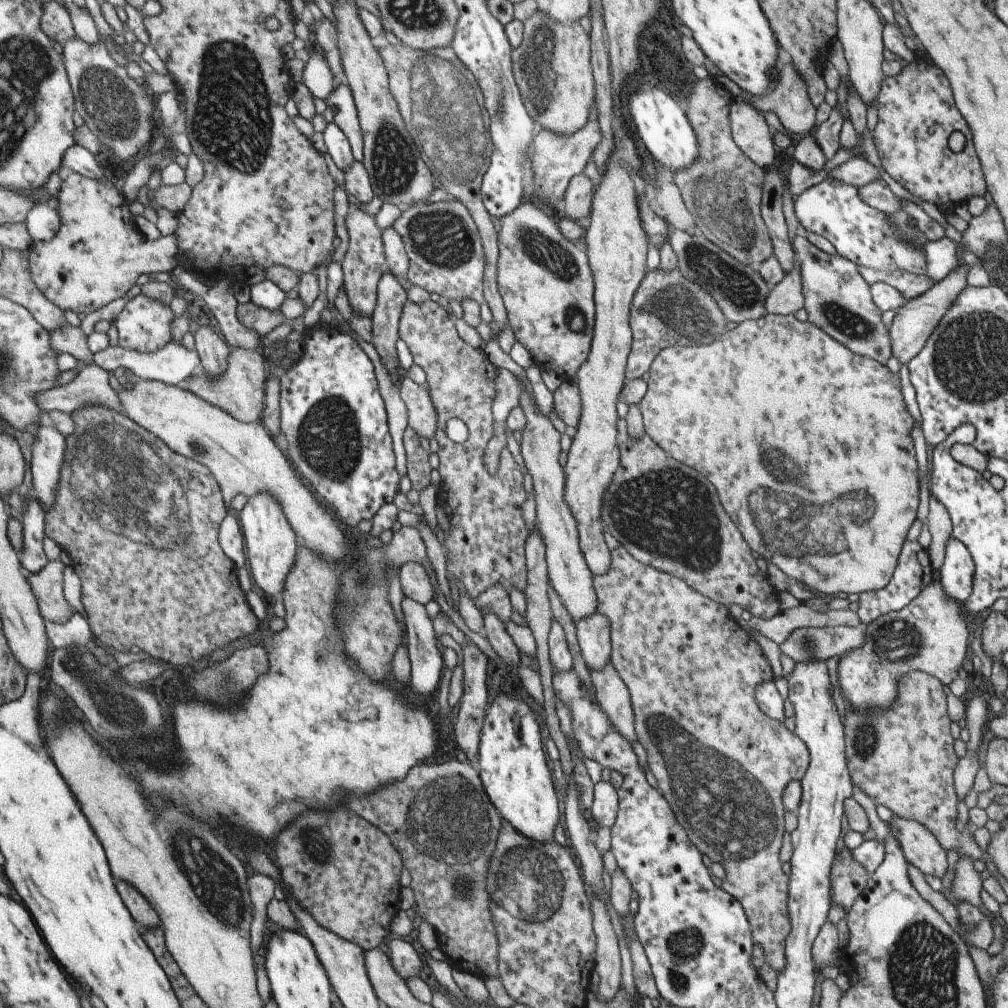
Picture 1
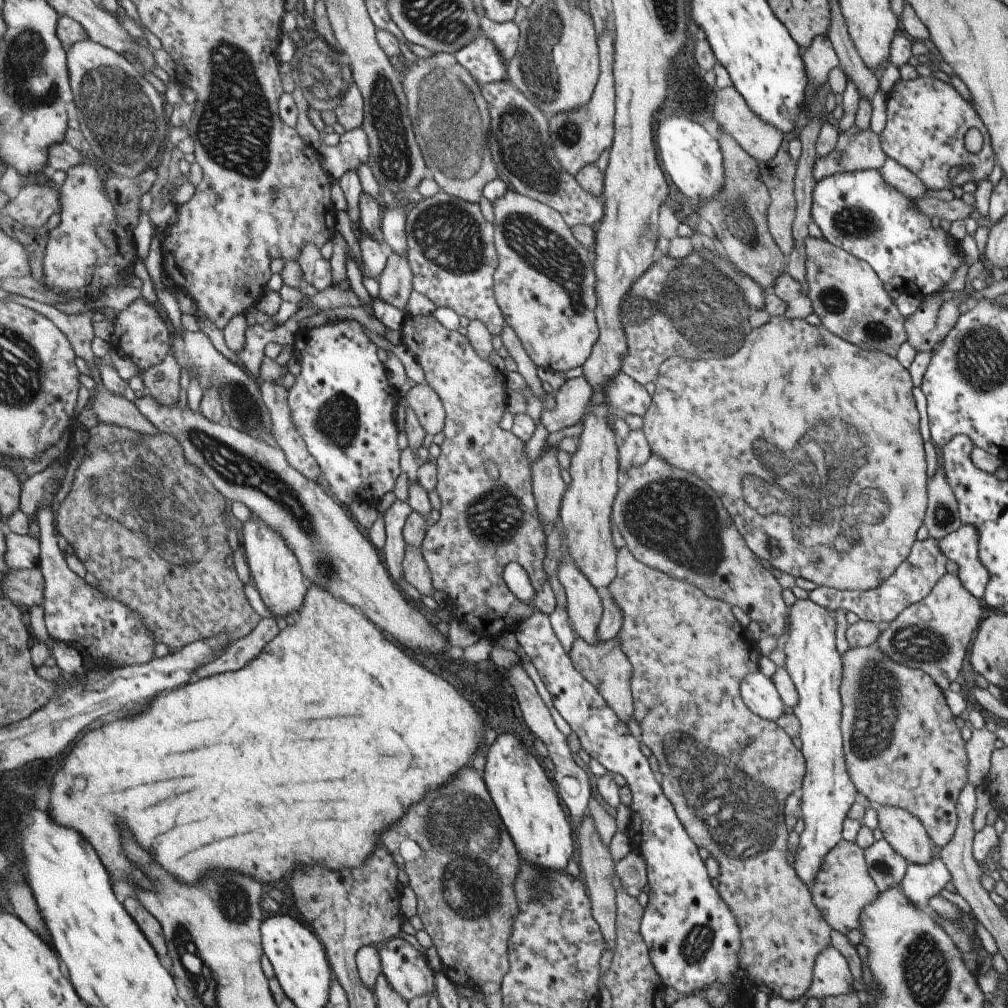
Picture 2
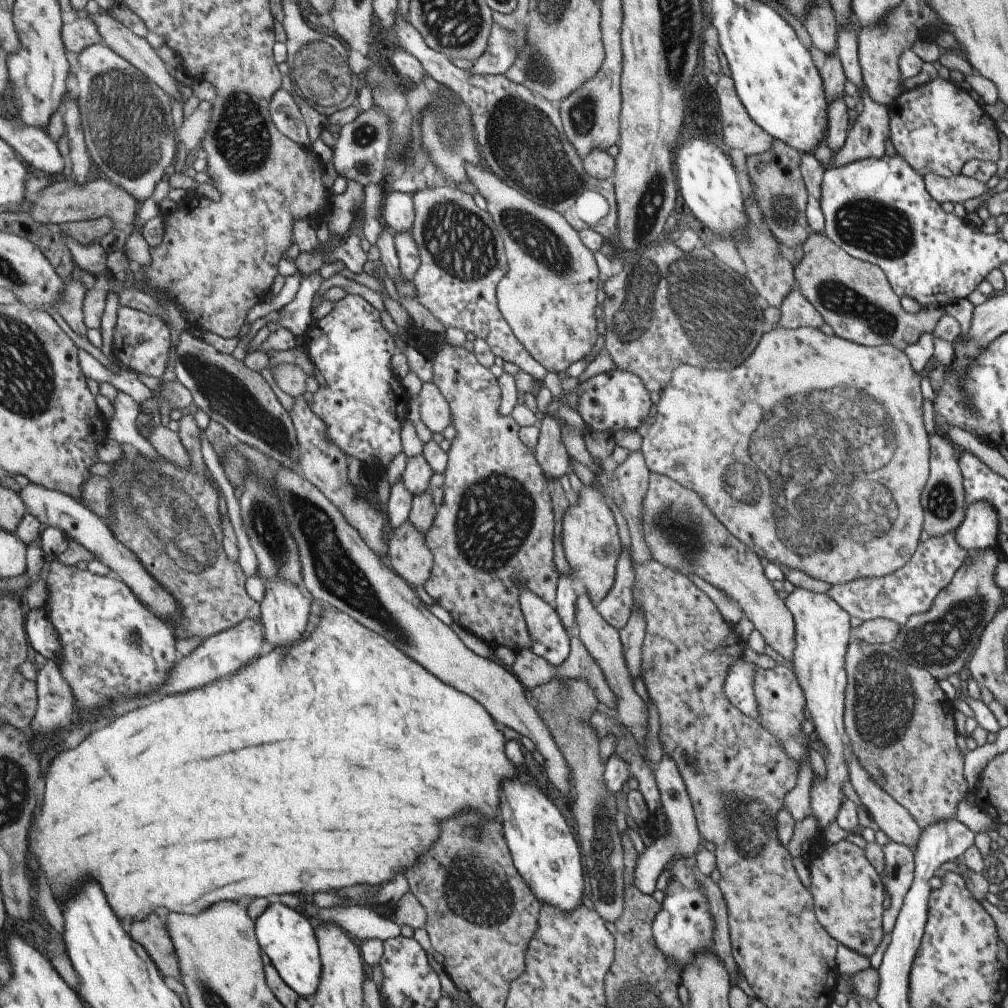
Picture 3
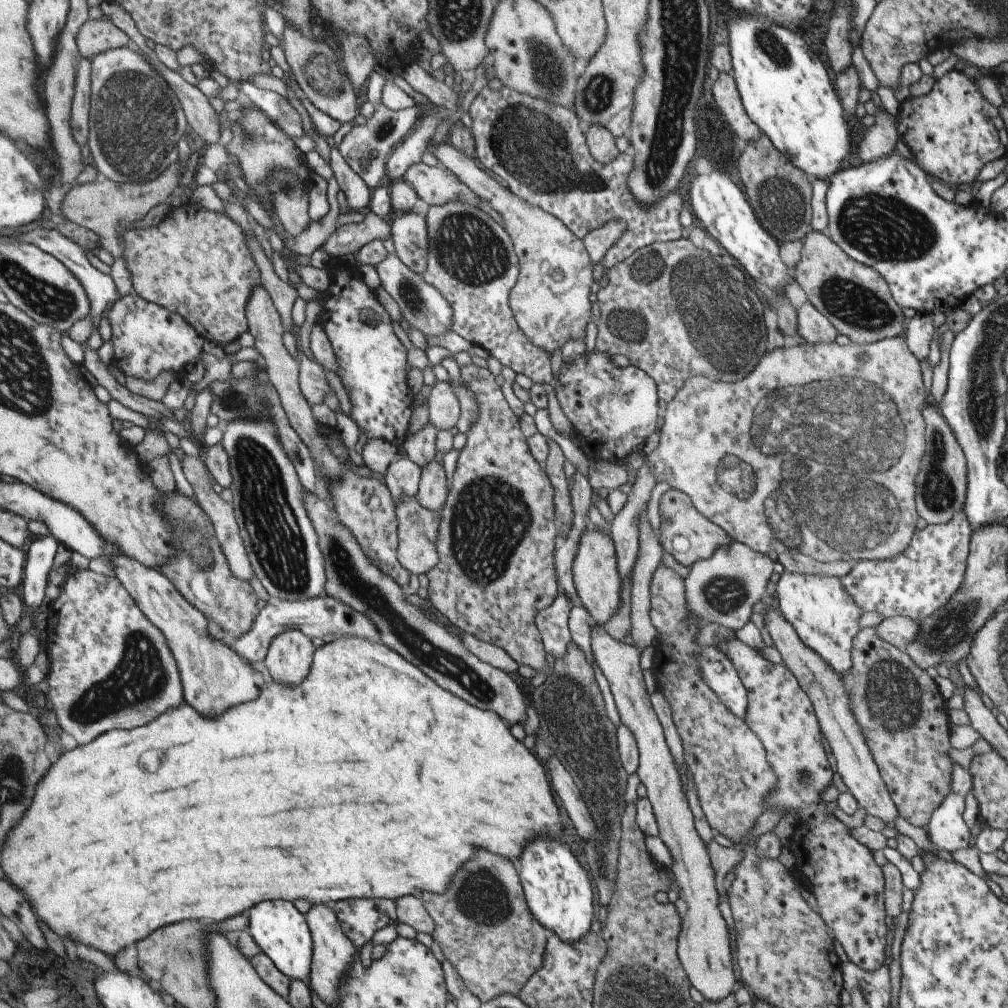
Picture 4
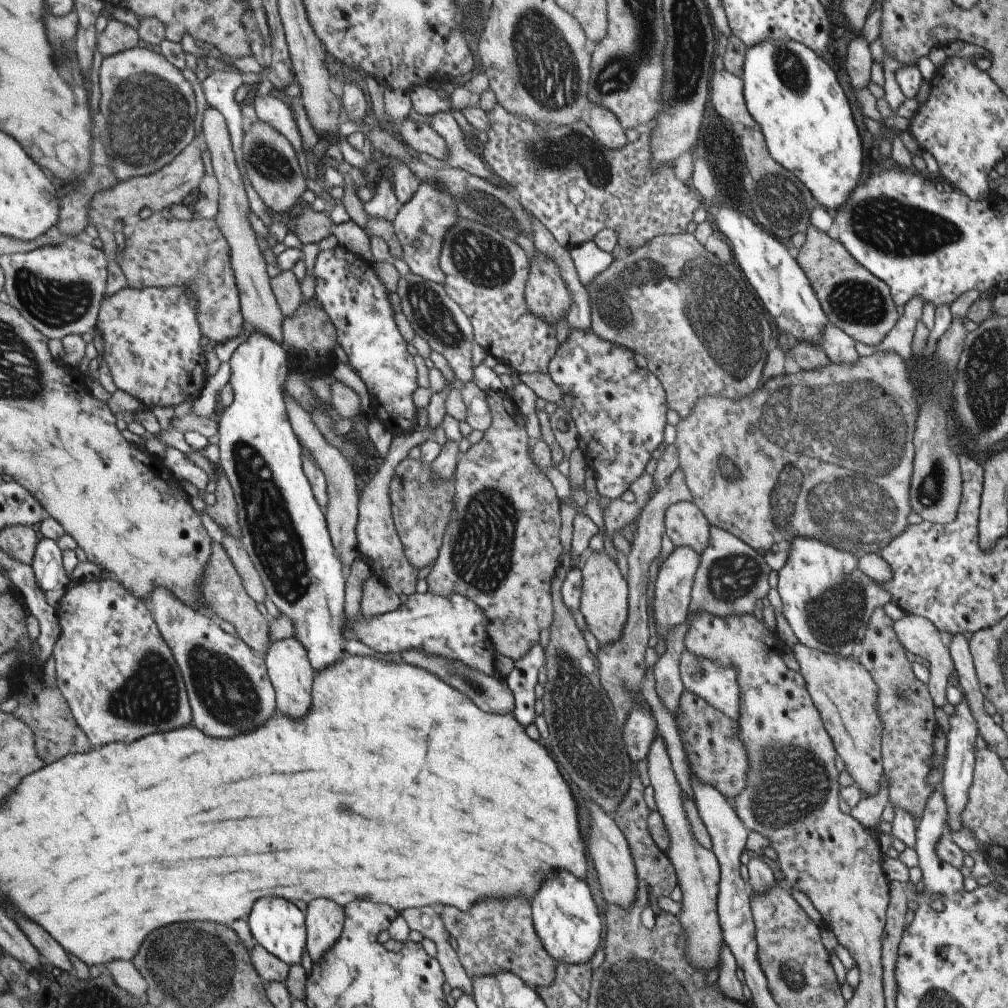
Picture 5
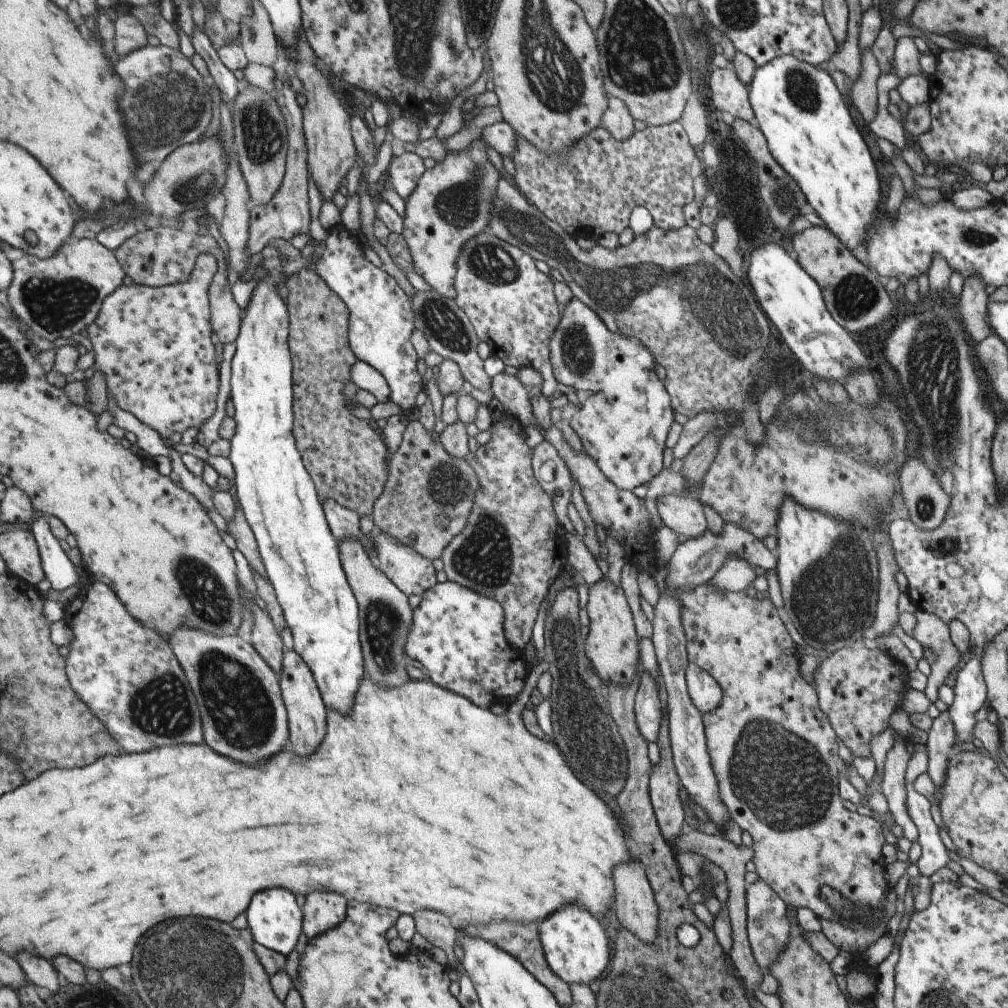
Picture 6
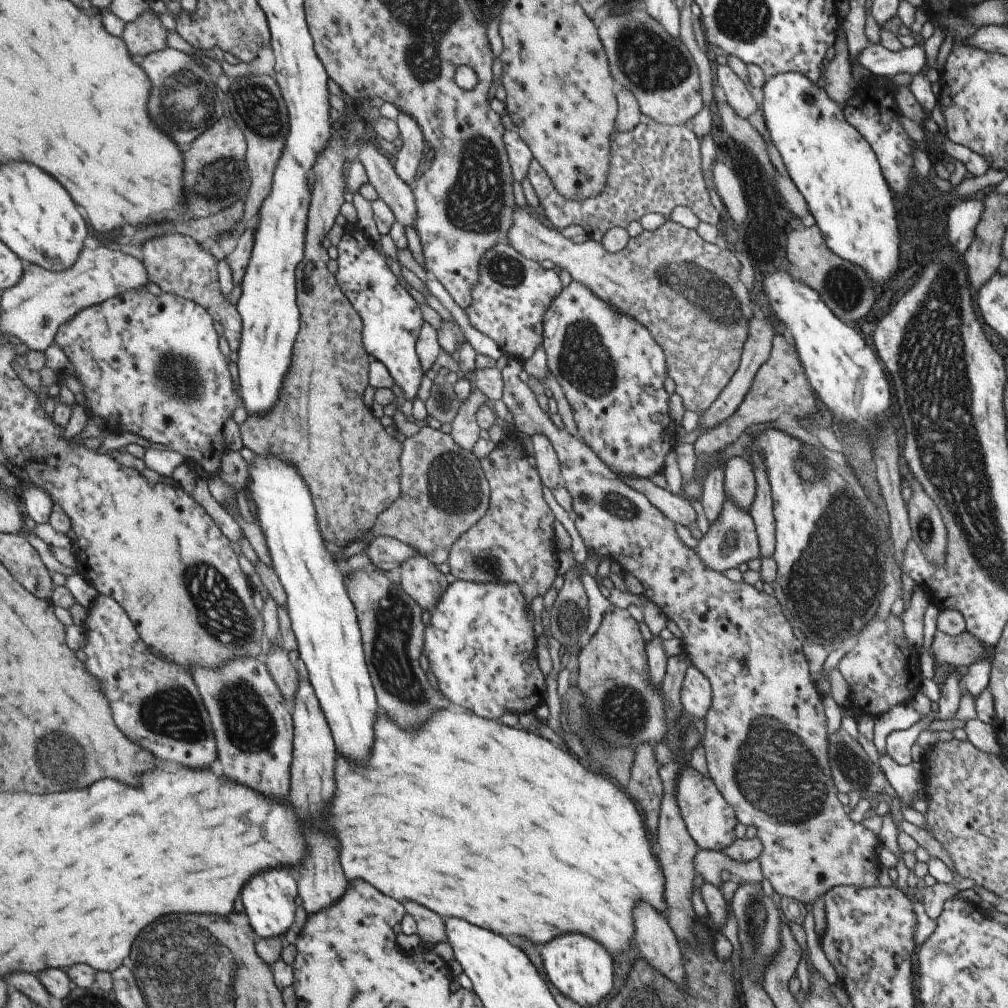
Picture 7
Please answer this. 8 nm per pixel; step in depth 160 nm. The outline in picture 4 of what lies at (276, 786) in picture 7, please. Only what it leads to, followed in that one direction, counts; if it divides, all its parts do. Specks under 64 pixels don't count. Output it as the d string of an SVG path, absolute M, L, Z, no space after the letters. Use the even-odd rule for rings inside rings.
M121 554L113 560L113 568L115 577L128 590L143 616L165 637L180 676L183 702L205 718L217 718L227 708L251 702L259 696L268 680L264 671L257 671L251 663L242 659L224 639L212 638L207 633L209 620L200 610L188 604L165 575Z

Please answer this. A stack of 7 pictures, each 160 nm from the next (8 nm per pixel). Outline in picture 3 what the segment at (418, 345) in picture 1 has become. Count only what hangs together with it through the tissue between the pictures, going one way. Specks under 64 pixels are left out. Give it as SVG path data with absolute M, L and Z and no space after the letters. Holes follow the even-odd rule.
M443 340L441 346L432 349L431 354L432 353L434 353L435 356L430 355L433 371L431 382L439 389L442 397L449 405L450 422L456 430L456 435L455 438L451 438L449 450L446 452L447 462L443 473L443 484L441 486L443 488L442 501L436 508L431 526L427 529L427 532L423 534L425 544L432 554L432 567L427 580L425 580L423 584L432 602L449 612L449 616L451 616L453 622L465 630L470 631L481 640L484 640L490 647L506 646L509 650L516 653L523 650L523 648L529 649L531 644L518 603L520 587L524 587L541 600L550 604L554 599L556 591L556 580L559 572L557 572L552 559L554 516L552 513L549 482L547 482L544 477L542 468L537 464L532 450L519 440L518 430L520 426L515 422L515 419L511 416L499 414L499 386L497 385L497 379L493 377L491 371L479 364L472 352L467 352L462 346L451 347L446 340Z

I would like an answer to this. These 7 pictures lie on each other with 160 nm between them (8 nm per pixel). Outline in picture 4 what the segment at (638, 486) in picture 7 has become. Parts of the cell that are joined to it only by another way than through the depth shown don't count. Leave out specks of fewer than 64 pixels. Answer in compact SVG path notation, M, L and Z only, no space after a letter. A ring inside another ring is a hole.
M670 488L661 496L658 515L661 547L683 566L691 566L699 559L709 558L718 546L731 541L716 524L699 514L691 504L690 498L677 489Z

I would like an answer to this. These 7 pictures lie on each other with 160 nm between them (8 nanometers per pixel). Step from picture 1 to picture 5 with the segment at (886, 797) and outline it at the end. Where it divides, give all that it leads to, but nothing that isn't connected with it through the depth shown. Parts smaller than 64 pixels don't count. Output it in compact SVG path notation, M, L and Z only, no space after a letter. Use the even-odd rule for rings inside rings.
M882 606L873 610L857 660L872 676L878 688L876 709L882 722L880 757L883 777L888 780L888 801L893 807L908 810L914 818L921 816L927 797L934 789L925 784L925 778L931 769L928 760L937 722L927 685L911 673L910 662L905 659L905 650L895 636L893 623Z

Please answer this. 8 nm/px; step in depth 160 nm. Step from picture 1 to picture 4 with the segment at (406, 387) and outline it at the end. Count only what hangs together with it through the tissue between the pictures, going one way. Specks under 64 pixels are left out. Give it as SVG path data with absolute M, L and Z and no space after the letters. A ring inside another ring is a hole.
M436 381L428 396L428 422L437 430L453 428L460 415L460 406L450 384Z

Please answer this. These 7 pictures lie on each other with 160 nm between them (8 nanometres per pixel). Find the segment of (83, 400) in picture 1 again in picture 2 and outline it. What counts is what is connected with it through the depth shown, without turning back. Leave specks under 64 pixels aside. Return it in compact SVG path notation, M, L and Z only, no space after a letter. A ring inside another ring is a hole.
M101 383L97 384L94 388L89 390L91 392L95 390L95 398L93 398L92 411L96 414L96 420L98 422L106 423L107 425L117 425L136 433L141 433L142 435L157 435L161 434L158 430L143 416L138 410L137 407L130 401L127 401L123 397L115 396L111 394L108 390L105 390L105 387Z

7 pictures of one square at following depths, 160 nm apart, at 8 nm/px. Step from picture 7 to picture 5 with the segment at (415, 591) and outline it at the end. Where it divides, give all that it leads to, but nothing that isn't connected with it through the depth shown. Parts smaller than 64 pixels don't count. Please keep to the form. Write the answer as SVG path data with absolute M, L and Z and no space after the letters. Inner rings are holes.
M425 426L420 432L409 430L393 433L389 444L390 455L382 463L372 478L367 479L367 484L358 496L358 517L355 525L356 547L359 554L364 554L371 560L369 563L371 574L375 575L385 586L389 587L397 596L409 596L415 592L418 568L411 566L404 555L401 541L396 533L388 501L388 488L395 467L400 460L407 457L413 446L421 444L428 439L435 439L434 430Z

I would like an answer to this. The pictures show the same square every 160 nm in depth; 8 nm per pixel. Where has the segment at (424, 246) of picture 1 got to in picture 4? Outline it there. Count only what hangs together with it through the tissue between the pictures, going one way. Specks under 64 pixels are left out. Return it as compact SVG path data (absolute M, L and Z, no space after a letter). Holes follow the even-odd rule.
M455 198L444 205L430 206L424 216L427 229L428 249L426 267L422 279L434 286L449 303L453 311L452 330L463 340L484 348L490 356L494 356L501 366L509 366L515 374L527 376L533 383L551 384L552 370L550 356L546 350L535 346L518 328L508 305L508 294L519 274L518 258L512 240L495 220L487 215L486 209L462 203Z

